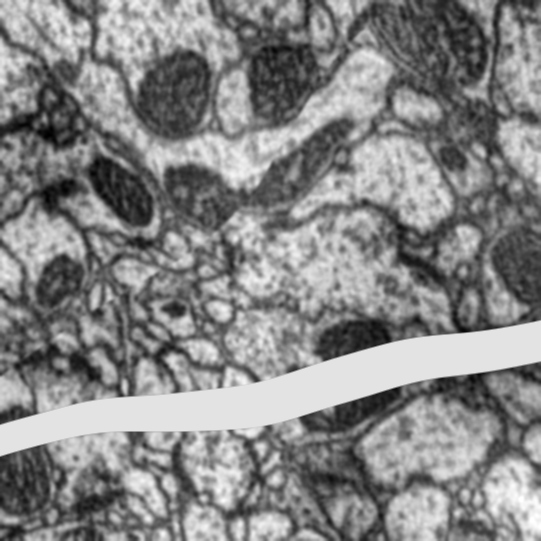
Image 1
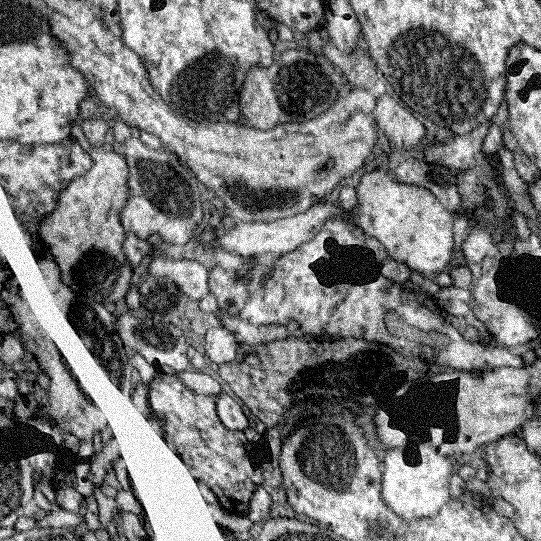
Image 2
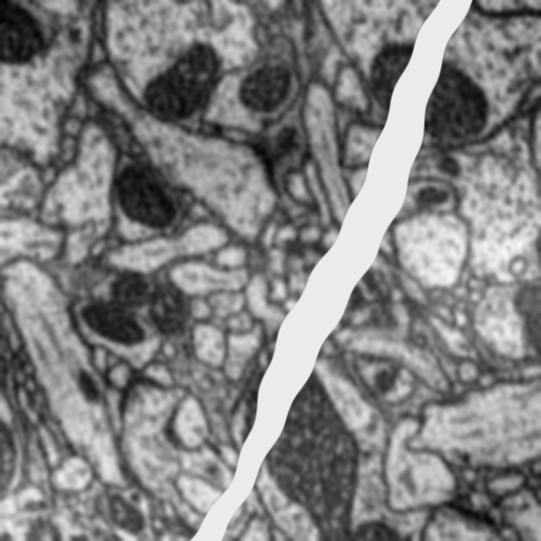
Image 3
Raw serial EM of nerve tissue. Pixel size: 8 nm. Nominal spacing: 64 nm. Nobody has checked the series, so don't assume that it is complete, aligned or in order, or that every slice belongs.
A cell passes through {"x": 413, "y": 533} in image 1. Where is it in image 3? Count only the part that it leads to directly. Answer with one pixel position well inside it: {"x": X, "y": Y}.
{"x": 418, "y": 479}

